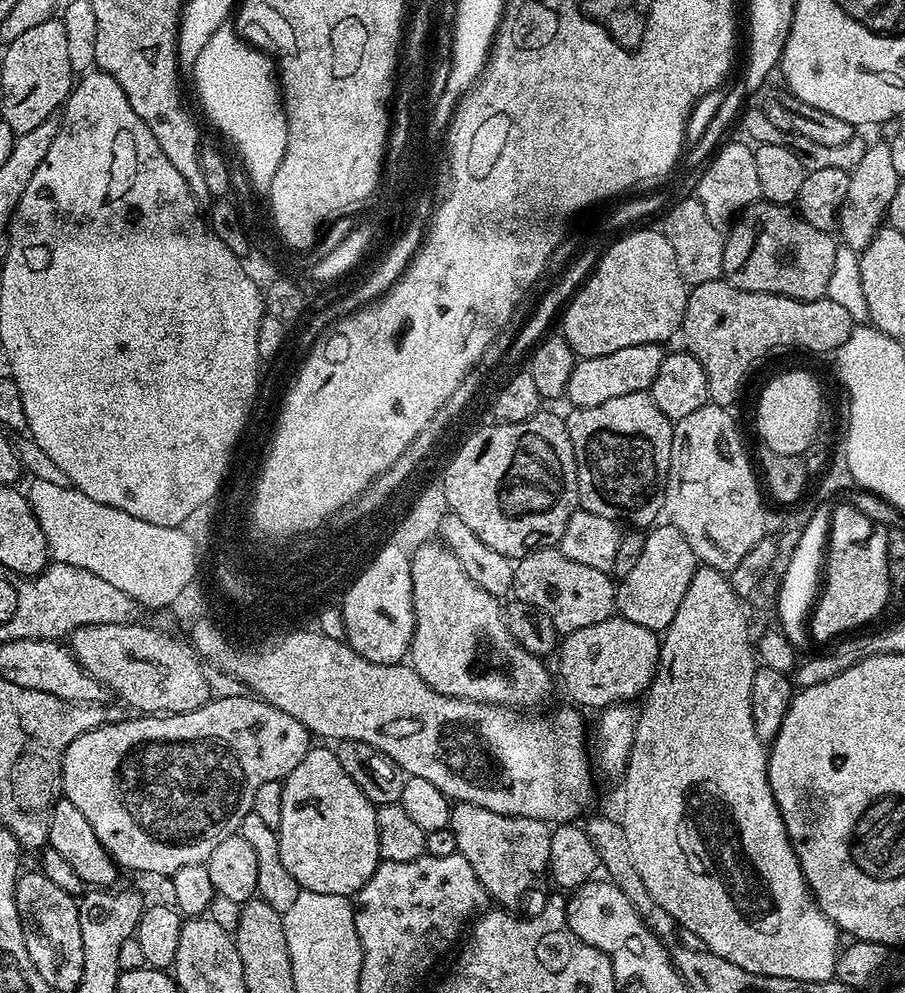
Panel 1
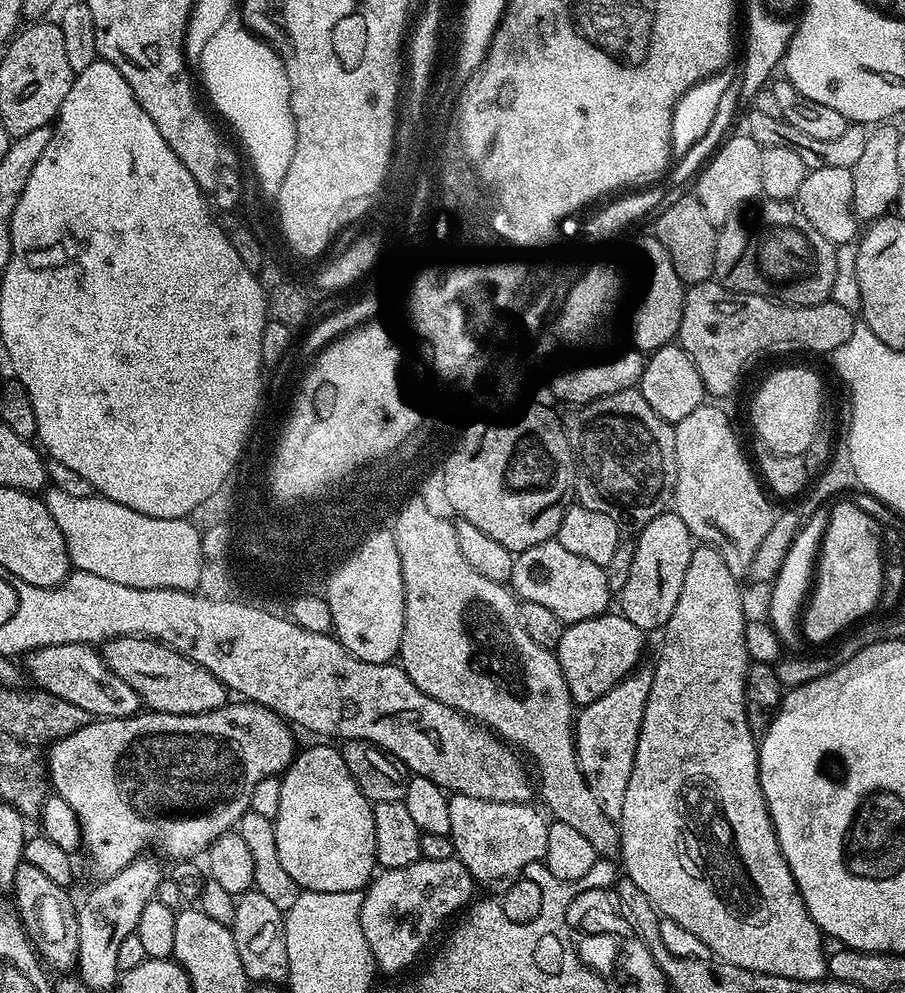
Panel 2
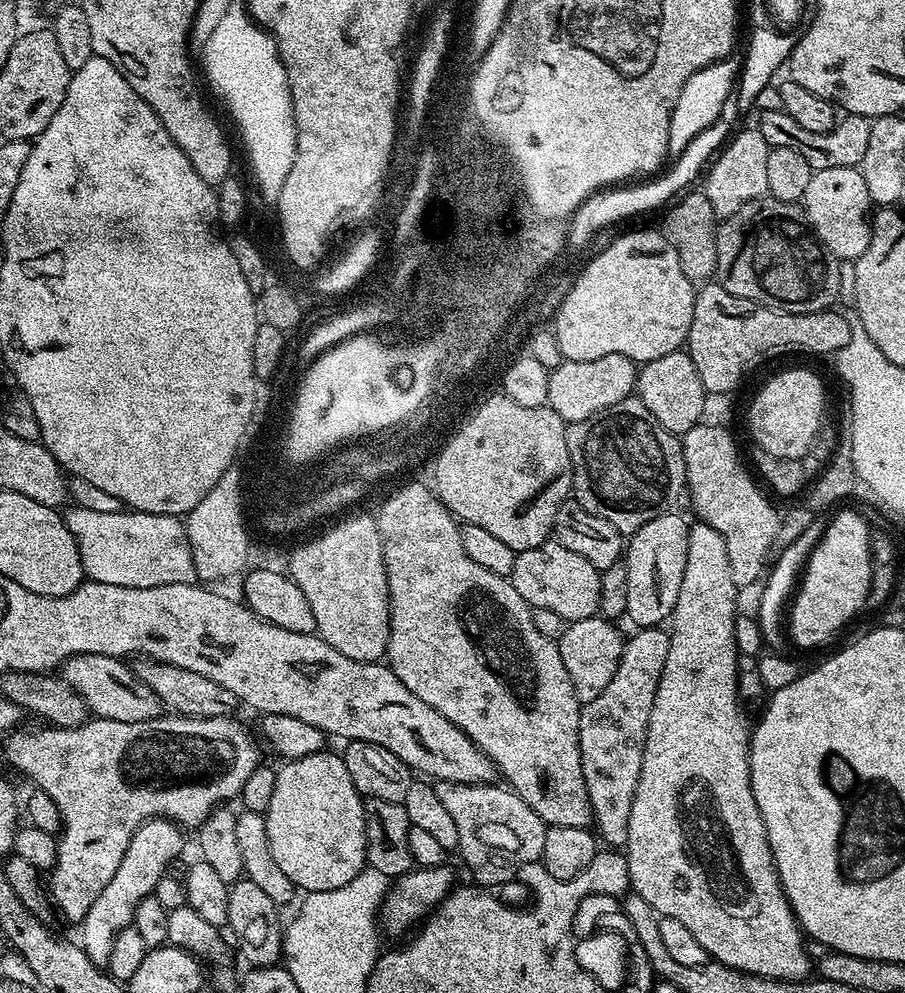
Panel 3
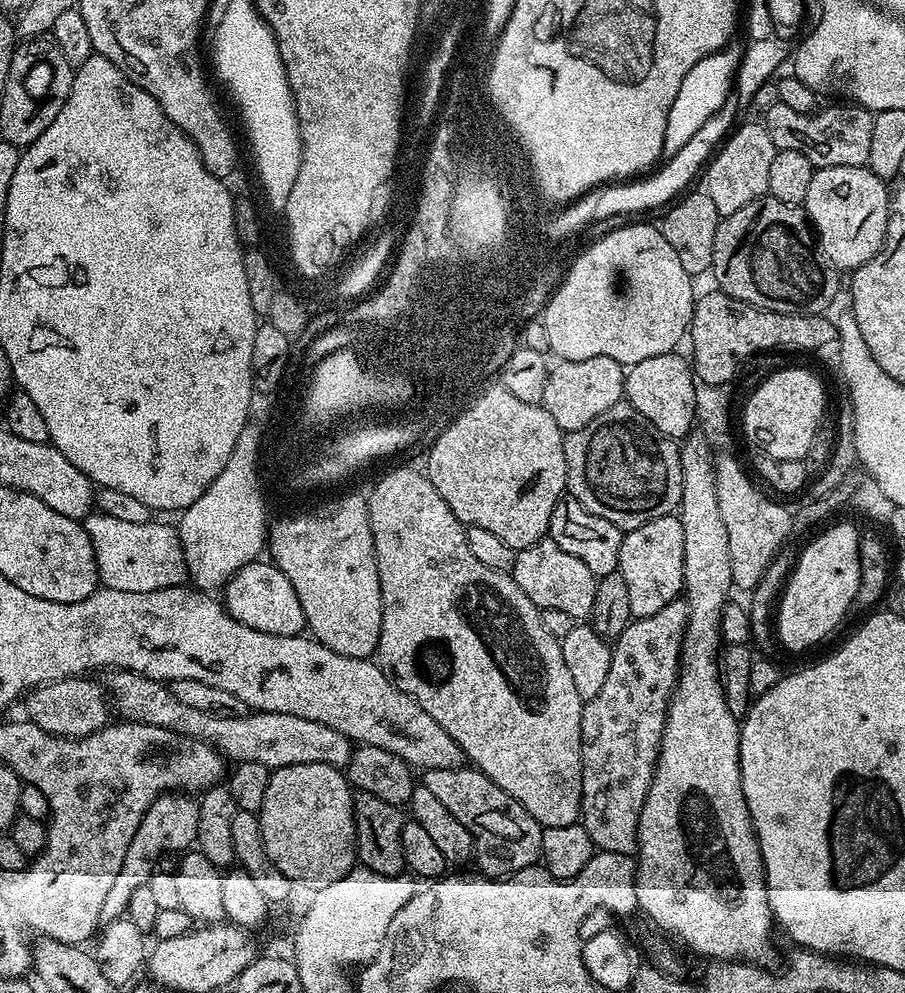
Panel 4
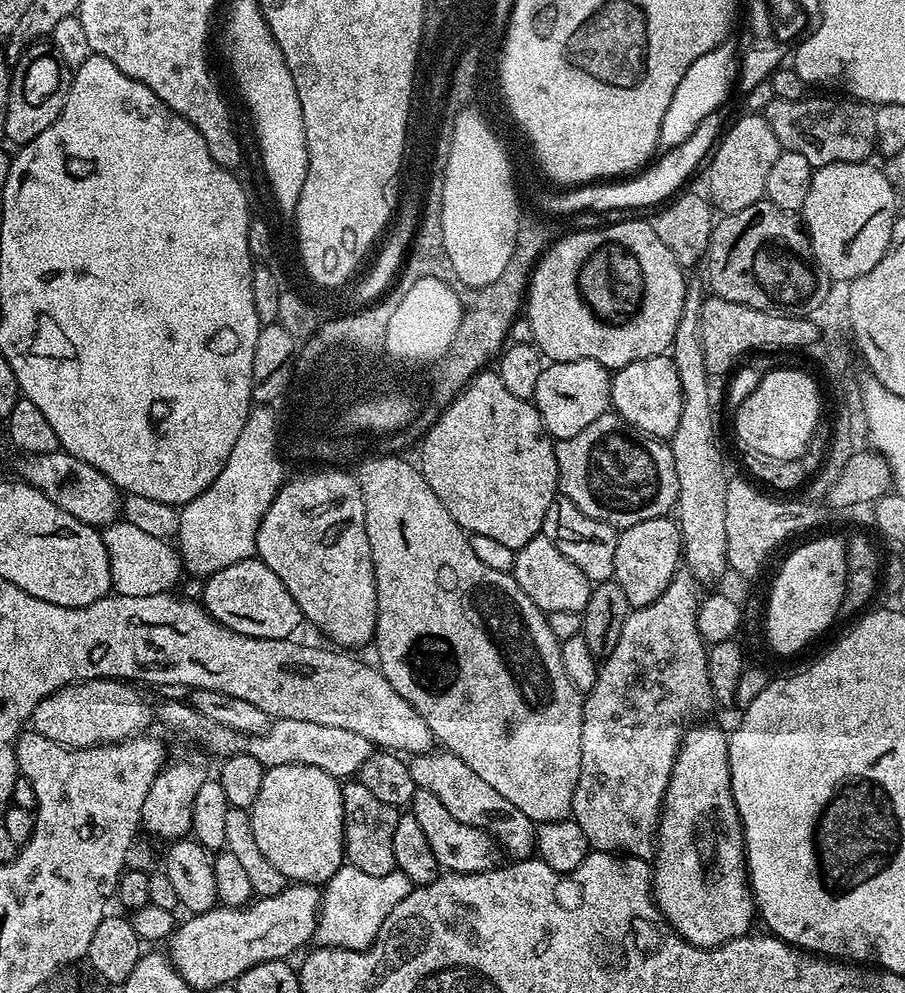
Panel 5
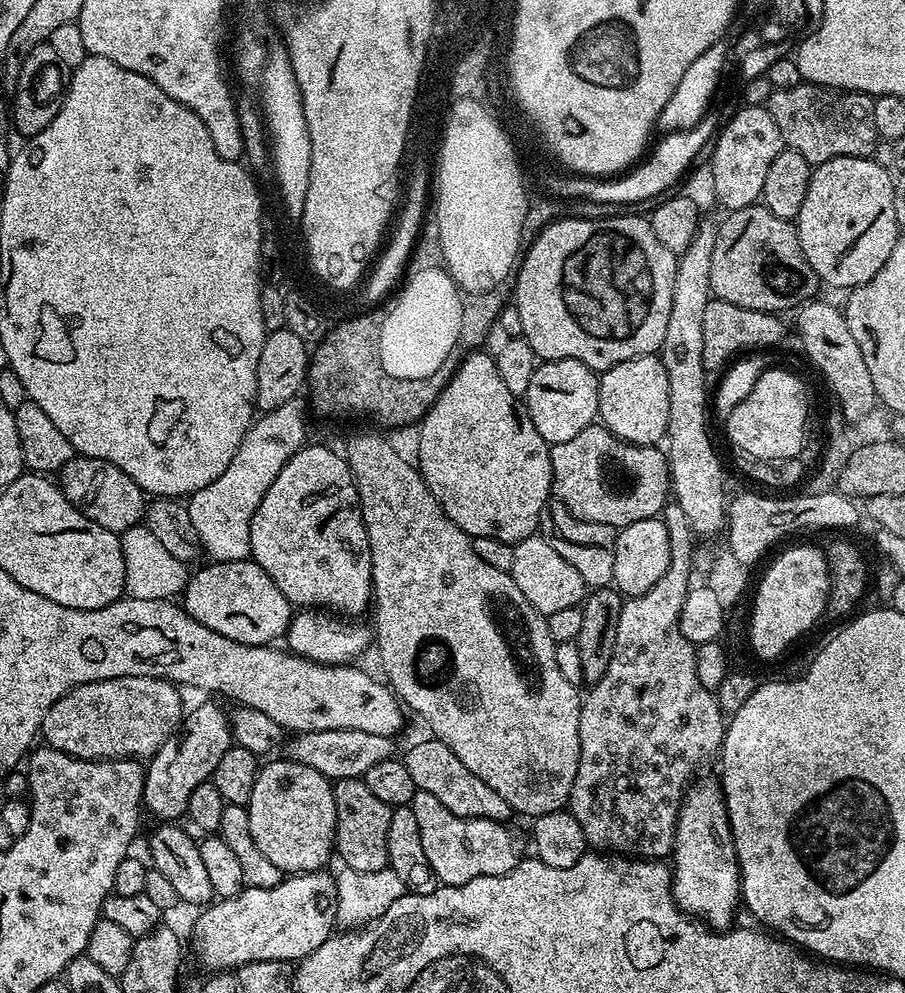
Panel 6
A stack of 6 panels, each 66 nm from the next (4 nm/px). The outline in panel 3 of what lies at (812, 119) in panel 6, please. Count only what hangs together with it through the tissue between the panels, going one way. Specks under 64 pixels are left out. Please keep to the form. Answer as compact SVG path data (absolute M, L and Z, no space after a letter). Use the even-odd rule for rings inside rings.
M781 110L760 112L758 130L762 138L766 138L769 148L782 150L798 150L806 162L810 162L812 169L818 168L854 168L866 158L866 150L870 139L872 120L866 116L845 115L837 119L833 128L826 133L811 133L805 127L798 126L790 114Z

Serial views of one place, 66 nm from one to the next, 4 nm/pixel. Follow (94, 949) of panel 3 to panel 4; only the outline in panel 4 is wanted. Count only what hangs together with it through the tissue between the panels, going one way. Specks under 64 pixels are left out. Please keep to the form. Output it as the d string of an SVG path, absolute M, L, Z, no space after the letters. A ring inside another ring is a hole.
M161 794L149 806L126 850L126 858L122 858L118 878L114 878L114 882L110 885L110 891L106 894L106 902L102 902L101 921L119 920L127 913L128 903L134 890L138 890L148 882L157 867L156 859L159 856L164 856L167 852L180 854L195 845L199 809L199 803L188 794Z

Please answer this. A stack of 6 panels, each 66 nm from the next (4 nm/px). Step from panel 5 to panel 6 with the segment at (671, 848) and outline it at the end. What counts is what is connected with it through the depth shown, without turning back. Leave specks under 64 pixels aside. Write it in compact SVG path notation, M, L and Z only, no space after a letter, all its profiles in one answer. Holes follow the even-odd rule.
M693 783L684 793L676 823L676 843L670 857L672 897L681 912L703 920L716 930L733 923L736 904L741 903L740 863L736 860L734 838L724 805L724 789L719 783Z

